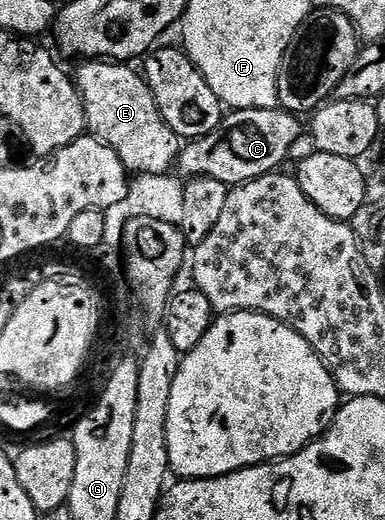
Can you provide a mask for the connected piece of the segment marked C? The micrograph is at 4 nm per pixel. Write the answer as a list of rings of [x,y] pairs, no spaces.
[[[282,108],[231,110],[224,113],[222,124],[209,132],[209,136],[190,139],[180,149],[177,170],[184,174],[184,179],[212,178],[221,180],[228,188],[274,174],[283,161],[290,159],[293,144],[304,137],[305,126],[299,122],[302,121],[296,115]]]

